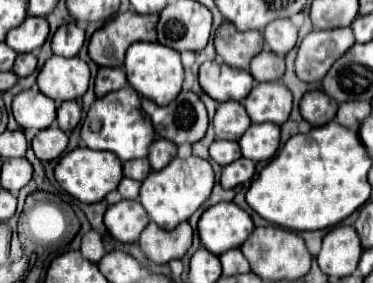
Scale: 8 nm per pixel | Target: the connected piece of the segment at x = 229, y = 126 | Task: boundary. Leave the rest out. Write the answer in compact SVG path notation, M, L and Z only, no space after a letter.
M224 101L218 105L216 115L214 115L214 133L216 139L228 139L228 141L238 141L244 131L250 127L250 117L244 111L244 105L238 101Z

